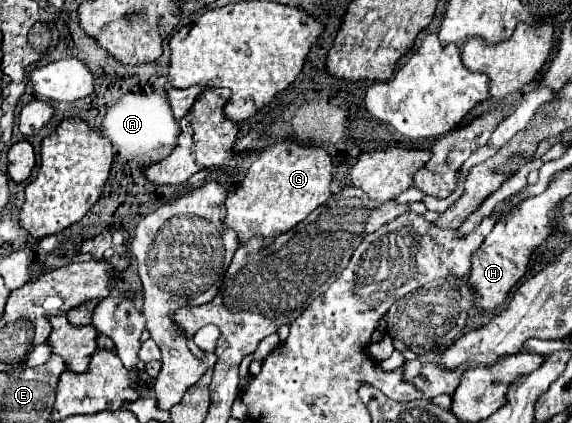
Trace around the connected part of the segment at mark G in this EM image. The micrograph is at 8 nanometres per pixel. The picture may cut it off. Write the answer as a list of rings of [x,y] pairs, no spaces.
[[[278,140],[268,146],[246,170],[244,178],[236,186],[236,190],[226,198],[226,226],[234,228],[240,244],[244,244],[250,236],[262,234],[266,244],[270,244],[278,234],[288,232],[298,222],[302,222],[314,208],[324,204],[330,198],[330,180],[332,180],[332,156],[326,148],[316,144],[298,144],[294,140]]]

